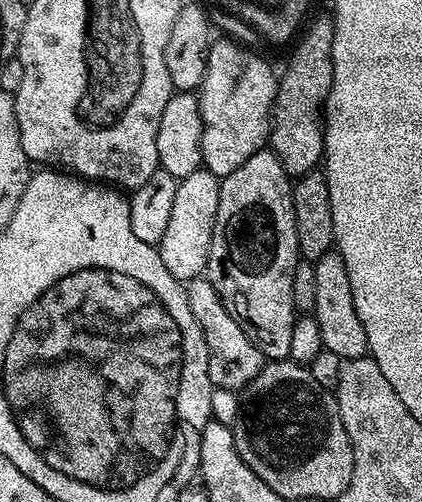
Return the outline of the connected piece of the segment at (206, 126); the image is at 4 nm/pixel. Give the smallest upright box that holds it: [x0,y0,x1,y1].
[197,39,277,179]

